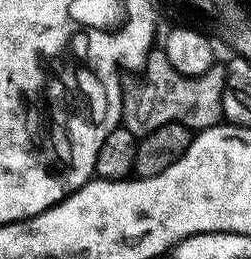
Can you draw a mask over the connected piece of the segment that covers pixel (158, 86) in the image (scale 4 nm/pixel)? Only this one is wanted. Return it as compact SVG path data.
M152 48L136 81L127 81L123 90L122 128L128 129L135 138L157 131L165 123L181 123L192 131L208 129L224 120L223 96L225 95L226 64L216 63L203 74L195 77L181 75L169 63L162 48Z

